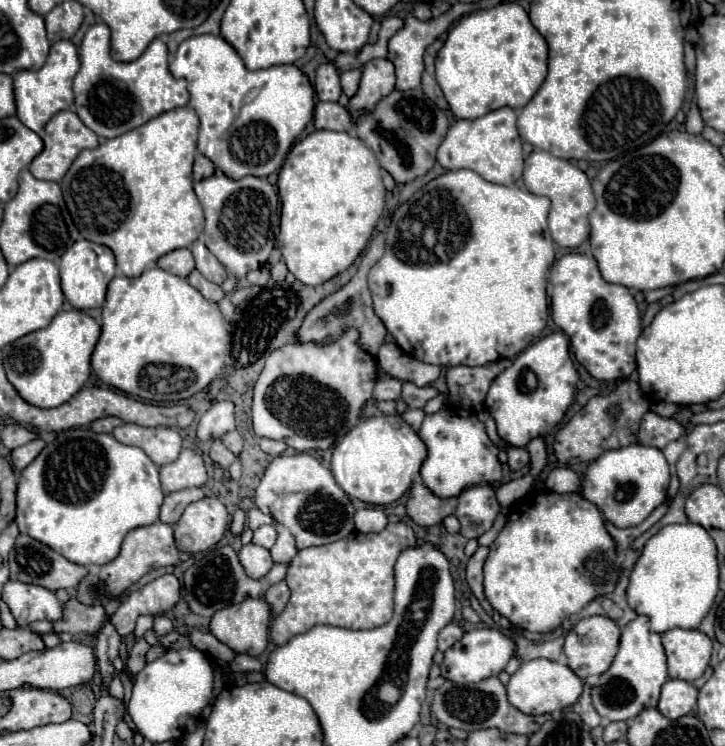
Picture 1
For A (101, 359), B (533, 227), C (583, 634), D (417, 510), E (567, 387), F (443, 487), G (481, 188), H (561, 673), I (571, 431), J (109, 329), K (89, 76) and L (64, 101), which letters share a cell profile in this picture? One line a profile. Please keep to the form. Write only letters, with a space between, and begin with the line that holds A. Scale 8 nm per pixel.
A J
B G
C
D
E
F
H
I
K
L

